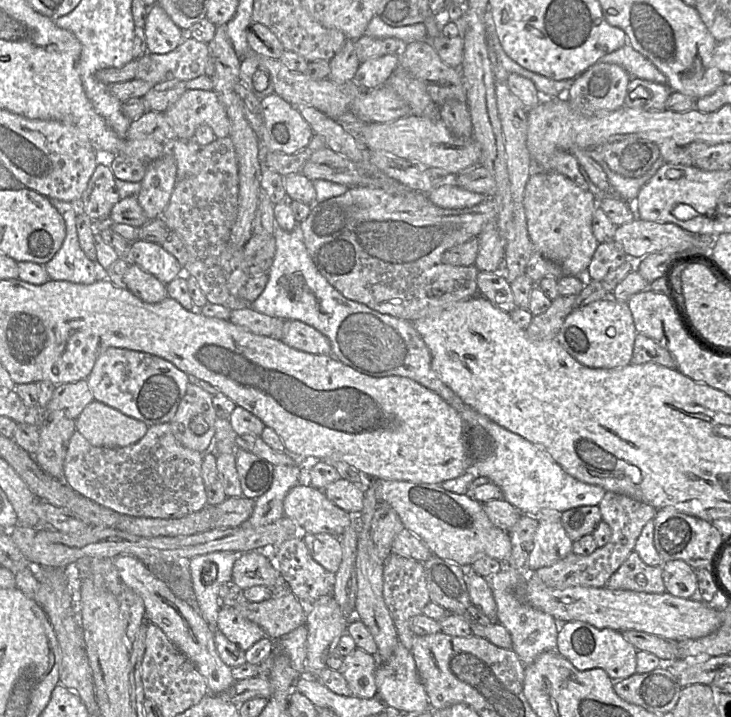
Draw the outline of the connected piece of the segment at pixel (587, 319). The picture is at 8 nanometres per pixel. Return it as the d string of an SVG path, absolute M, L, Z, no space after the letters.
M610 296L575 308L556 339L578 362L592 368L621 368L631 363L637 331L627 302Z

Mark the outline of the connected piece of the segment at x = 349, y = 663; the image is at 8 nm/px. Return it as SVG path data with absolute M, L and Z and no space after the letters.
M357 647L352 653L343 657L339 672L347 681L353 697L371 699L377 697L376 668L377 657Z

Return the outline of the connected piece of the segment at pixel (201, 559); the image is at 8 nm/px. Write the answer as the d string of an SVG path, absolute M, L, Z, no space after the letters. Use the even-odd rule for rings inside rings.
M216 551L197 555L186 562L194 589L198 612L210 624L213 635L217 630L217 619L221 602L220 588L230 583L234 563L241 553L232 551Z

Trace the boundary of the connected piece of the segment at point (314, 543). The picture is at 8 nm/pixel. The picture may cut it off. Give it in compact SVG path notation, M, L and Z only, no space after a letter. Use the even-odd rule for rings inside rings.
M306 533L302 536L313 559L333 576L339 569L343 557L339 538L327 533Z

